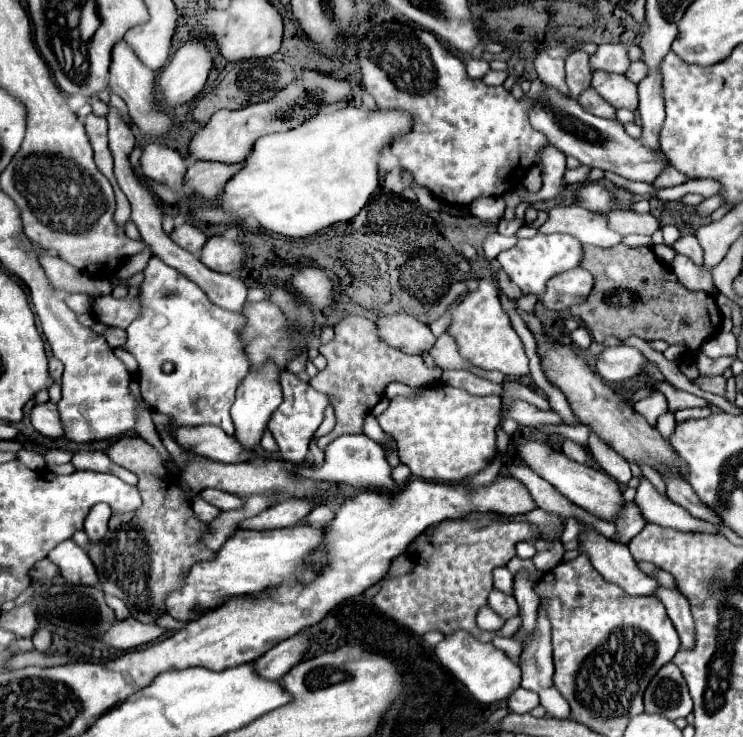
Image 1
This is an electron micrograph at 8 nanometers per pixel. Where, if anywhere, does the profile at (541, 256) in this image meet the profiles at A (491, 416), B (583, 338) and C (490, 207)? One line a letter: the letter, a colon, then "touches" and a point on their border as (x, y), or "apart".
A: apart
B: apart
C: apart

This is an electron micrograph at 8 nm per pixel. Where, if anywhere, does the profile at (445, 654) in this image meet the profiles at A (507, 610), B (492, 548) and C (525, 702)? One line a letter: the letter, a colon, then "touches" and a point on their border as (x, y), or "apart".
A: apart
B: touches (471, 633)
C: touches (512, 691)

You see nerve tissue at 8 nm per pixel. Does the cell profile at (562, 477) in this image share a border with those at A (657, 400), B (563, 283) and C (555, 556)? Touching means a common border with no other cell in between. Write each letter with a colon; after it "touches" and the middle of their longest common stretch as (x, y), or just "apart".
A: apart
B: apart
C: apart

